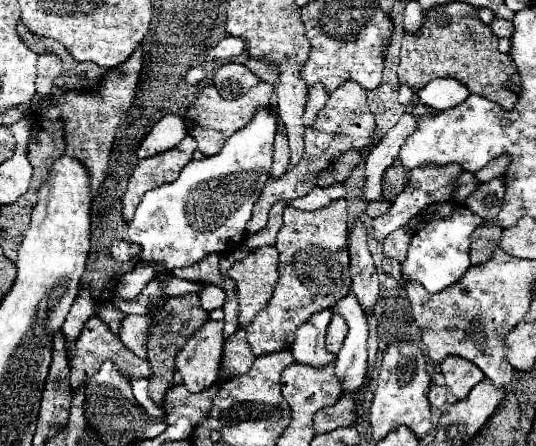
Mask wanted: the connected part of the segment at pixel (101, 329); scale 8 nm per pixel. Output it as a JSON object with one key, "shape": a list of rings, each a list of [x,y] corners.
{"shape":[[[97,315],[91,317],[83,325],[83,329],[79,333],[79,339],[71,341],[69,345],[71,345],[71,349],[69,349],[69,367],[71,367],[71,387],[73,389],[79,389],[81,385],[85,385],[99,371],[101,363],[109,361],[109,359],[119,369],[119,373],[123,373],[123,377],[129,377],[129,381],[133,381],[133,379],[149,379],[151,377],[151,365],[145,359],[139,359],[135,353],[131,353],[119,341],[119,337],[115,337],[109,331],[107,323],[103,323]]]}

